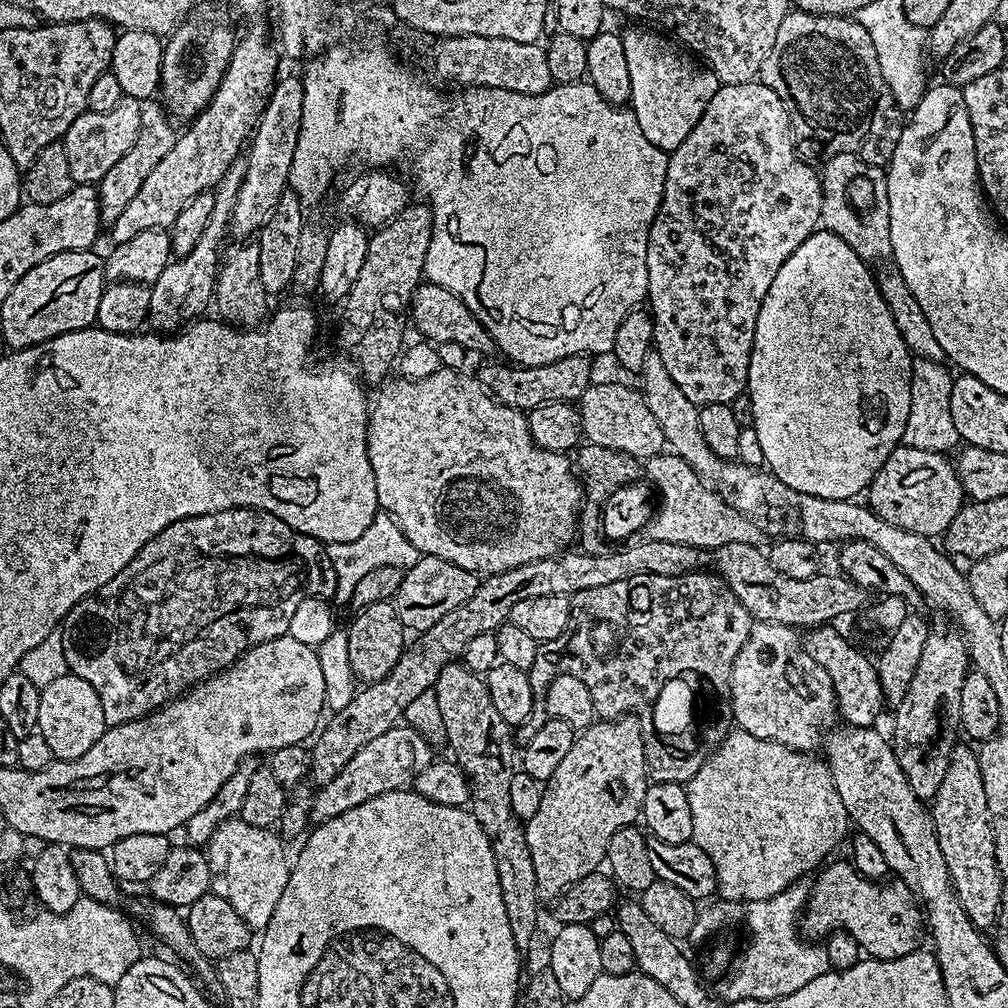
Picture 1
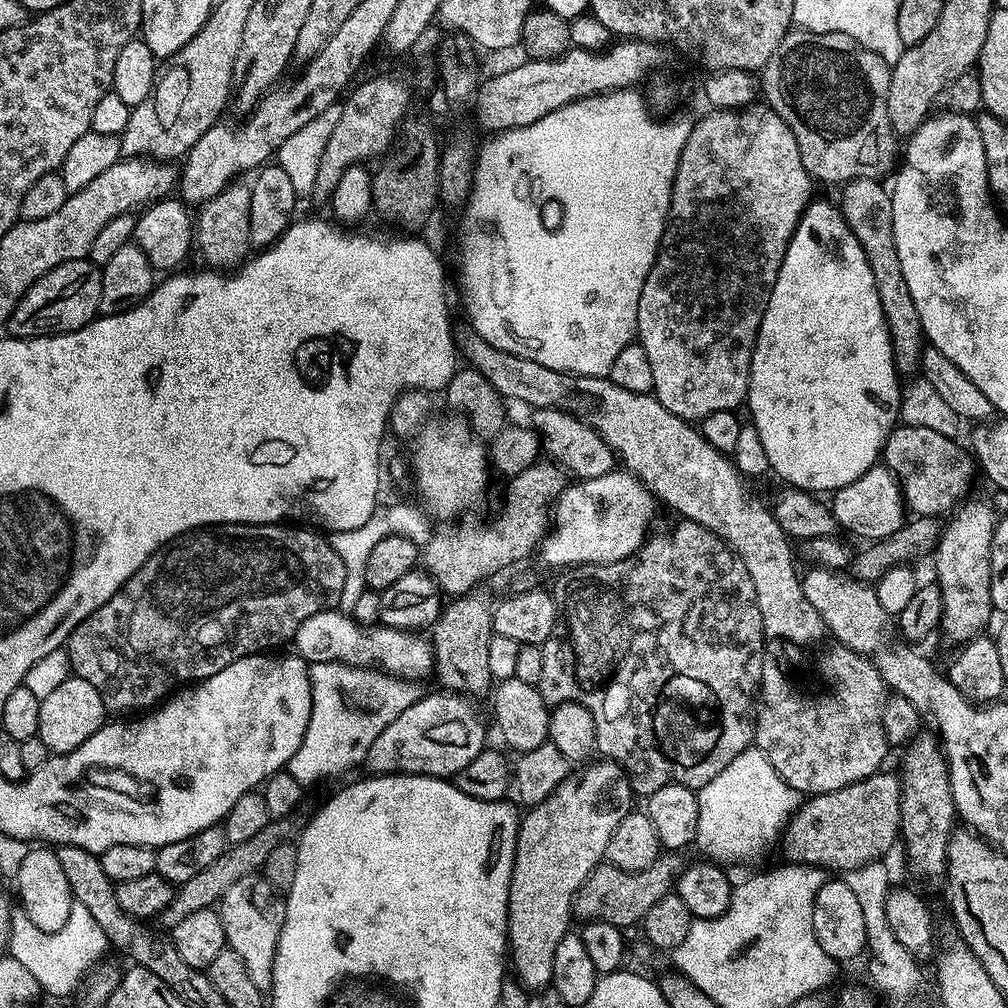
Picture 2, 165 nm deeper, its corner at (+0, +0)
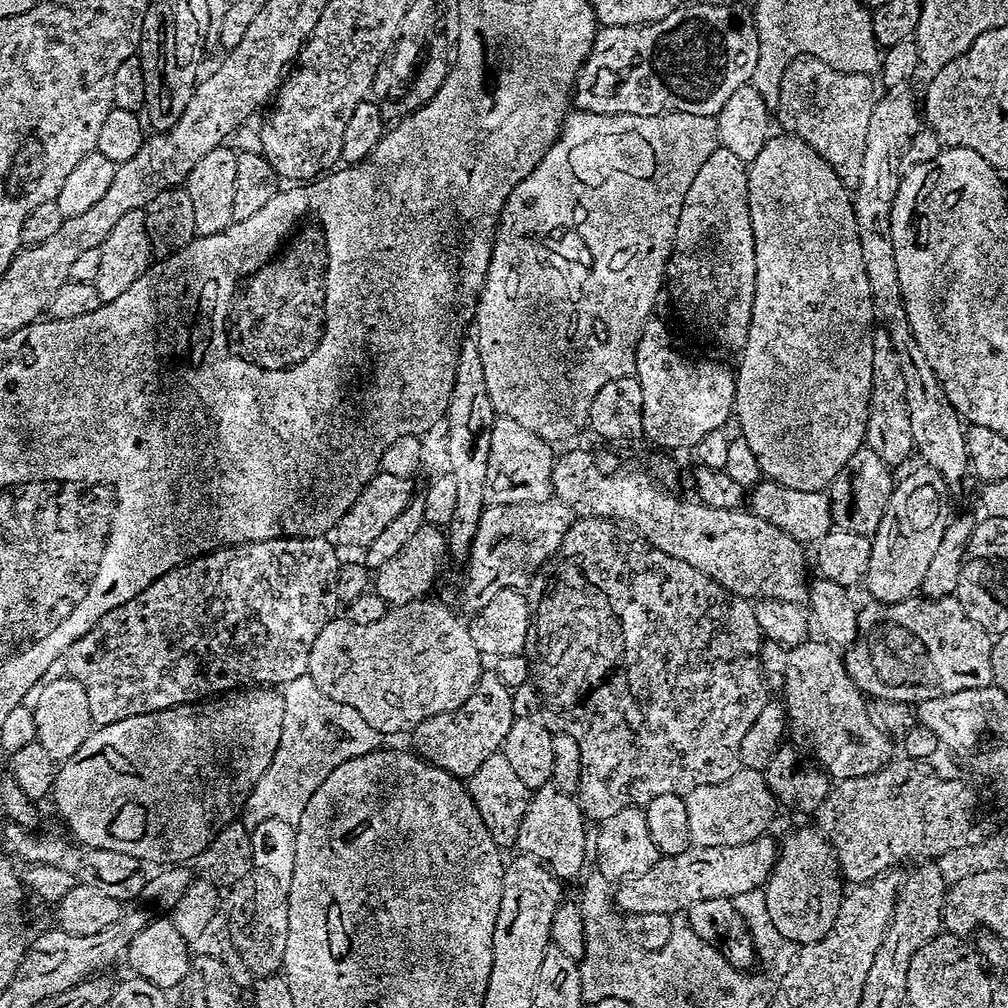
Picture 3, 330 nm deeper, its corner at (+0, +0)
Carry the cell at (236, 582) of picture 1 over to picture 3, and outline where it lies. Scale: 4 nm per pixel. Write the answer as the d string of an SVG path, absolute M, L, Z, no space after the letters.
M309 534L307 536L278 535L269 540L247 540L244 544L229 544L213 548L211 552L202 552L178 565L174 570L162 574L146 590L142 590L130 602L118 605L106 613L78 642L70 645L72 656L71 671L84 681L92 698L93 709L98 713L101 725L113 724L126 718L141 716L147 712L161 712L164 708L175 708L182 704L199 701L209 694L228 694L245 686L288 686L300 675L306 675L314 664L316 639L322 634L322 626L326 622L337 619L336 612L342 605L340 582L342 579L341 549L328 541L324 534Z

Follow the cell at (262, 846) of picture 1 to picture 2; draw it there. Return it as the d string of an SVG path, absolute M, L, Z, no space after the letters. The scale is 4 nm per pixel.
M259 879L239 880L237 884L230 886L230 890L226 890L218 908L227 947L232 948L234 954L242 958L242 962L246 962L246 970L250 970L250 979L254 981L254 986L258 986L258 990L265 994L271 993L272 990L272 967L282 923L279 915L267 916L264 913L268 908L267 892L270 892L269 885Z

